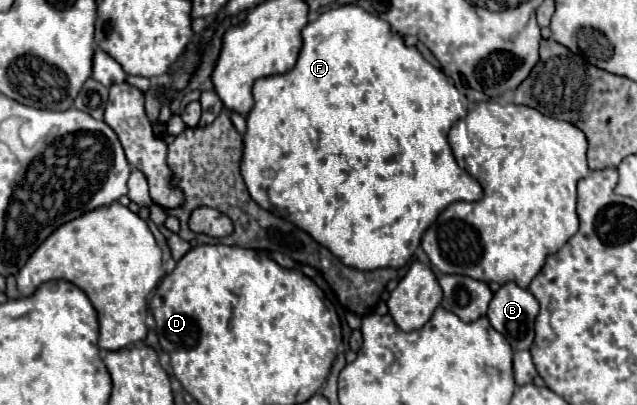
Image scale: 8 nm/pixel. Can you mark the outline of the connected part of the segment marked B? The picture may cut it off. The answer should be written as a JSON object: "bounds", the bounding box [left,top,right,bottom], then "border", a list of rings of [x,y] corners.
{"bounds":[488,283,538,351],"border":[[[516,283],[502,285],[488,307],[492,327],[504,335],[514,351],[530,349],[534,343],[534,319],[538,315],[538,301]]]}

